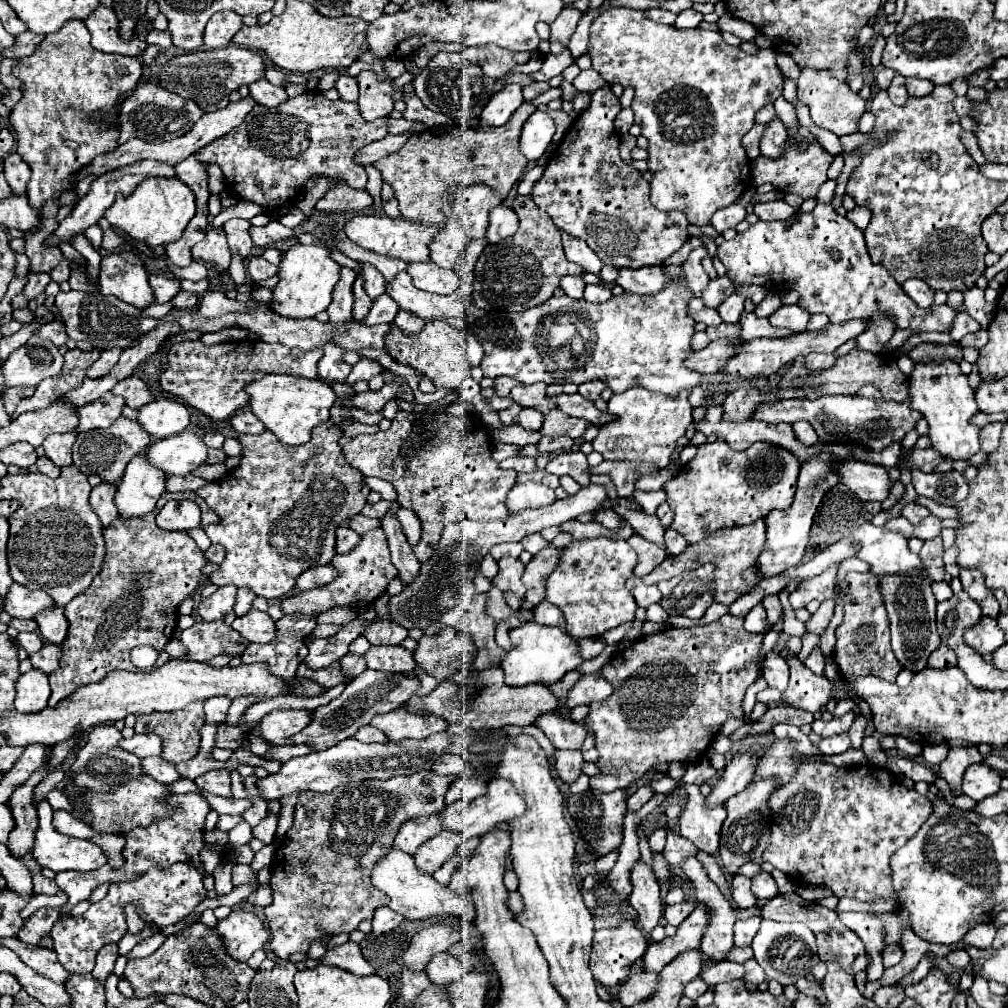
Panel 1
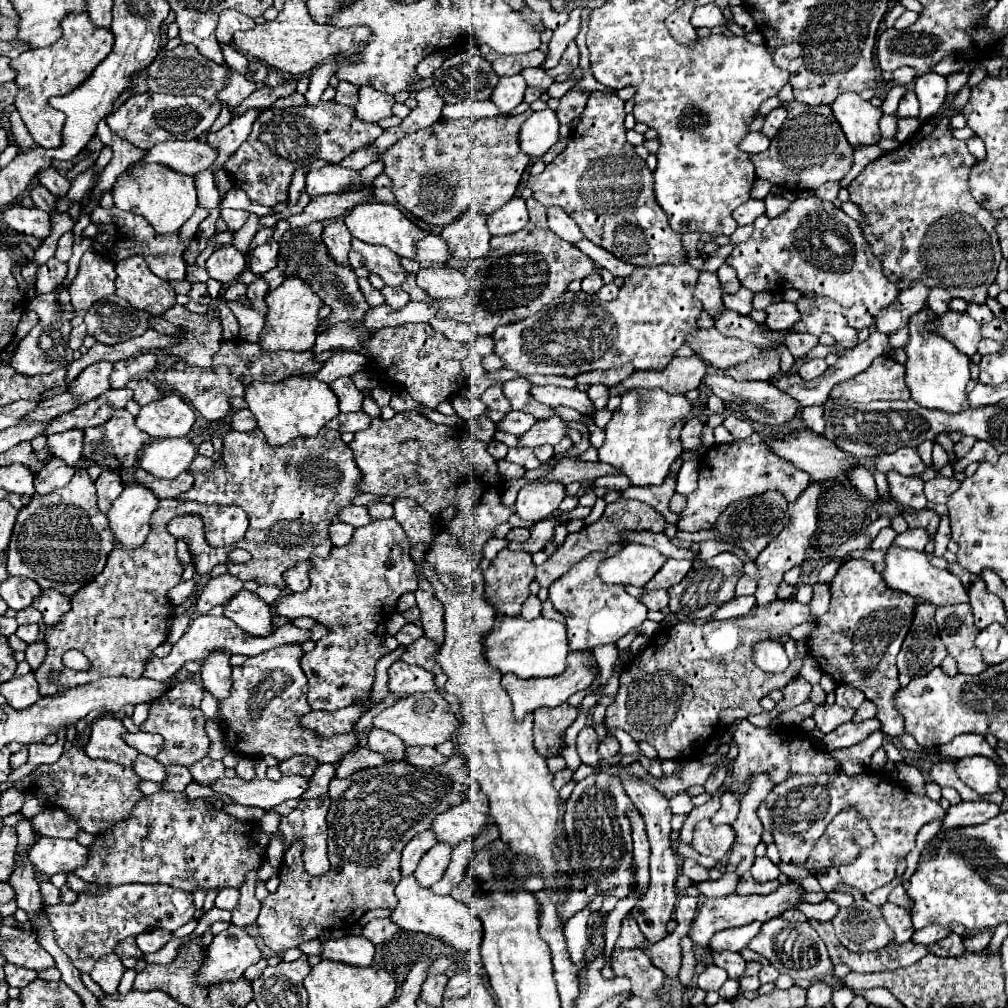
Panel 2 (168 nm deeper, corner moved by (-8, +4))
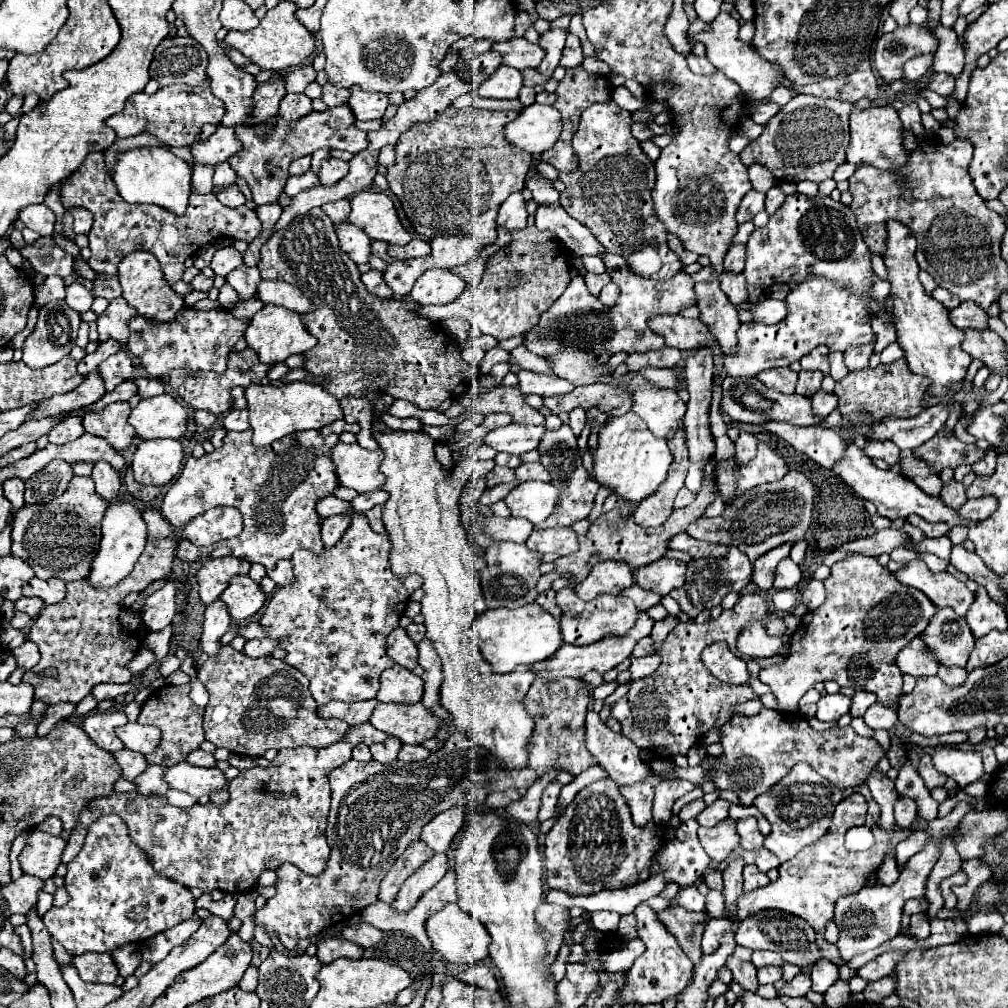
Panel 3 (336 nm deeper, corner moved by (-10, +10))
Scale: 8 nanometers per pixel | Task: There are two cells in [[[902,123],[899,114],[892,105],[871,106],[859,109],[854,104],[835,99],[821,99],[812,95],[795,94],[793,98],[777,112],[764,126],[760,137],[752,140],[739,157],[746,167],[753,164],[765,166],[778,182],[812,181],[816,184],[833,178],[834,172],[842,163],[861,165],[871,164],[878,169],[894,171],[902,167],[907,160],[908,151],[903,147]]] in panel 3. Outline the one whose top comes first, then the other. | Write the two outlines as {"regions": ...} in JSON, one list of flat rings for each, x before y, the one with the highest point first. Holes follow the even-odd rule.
{"regions":[[[795,94,793,98,777,112,764,126,760,137,752,140,739,157,746,167,753,164,765,166,778,182,812,181,816,184,833,178,834,172,842,163,846,163,846,150,850,141,849,115,854,104,835,99,821,99,812,95]],[[892,105,871,106,859,109,853,106,849,115,850,141,846,150,846,162,855,165,871,164,878,169,894,171,907,160,908,151,903,147,903,127,899,114]]]}

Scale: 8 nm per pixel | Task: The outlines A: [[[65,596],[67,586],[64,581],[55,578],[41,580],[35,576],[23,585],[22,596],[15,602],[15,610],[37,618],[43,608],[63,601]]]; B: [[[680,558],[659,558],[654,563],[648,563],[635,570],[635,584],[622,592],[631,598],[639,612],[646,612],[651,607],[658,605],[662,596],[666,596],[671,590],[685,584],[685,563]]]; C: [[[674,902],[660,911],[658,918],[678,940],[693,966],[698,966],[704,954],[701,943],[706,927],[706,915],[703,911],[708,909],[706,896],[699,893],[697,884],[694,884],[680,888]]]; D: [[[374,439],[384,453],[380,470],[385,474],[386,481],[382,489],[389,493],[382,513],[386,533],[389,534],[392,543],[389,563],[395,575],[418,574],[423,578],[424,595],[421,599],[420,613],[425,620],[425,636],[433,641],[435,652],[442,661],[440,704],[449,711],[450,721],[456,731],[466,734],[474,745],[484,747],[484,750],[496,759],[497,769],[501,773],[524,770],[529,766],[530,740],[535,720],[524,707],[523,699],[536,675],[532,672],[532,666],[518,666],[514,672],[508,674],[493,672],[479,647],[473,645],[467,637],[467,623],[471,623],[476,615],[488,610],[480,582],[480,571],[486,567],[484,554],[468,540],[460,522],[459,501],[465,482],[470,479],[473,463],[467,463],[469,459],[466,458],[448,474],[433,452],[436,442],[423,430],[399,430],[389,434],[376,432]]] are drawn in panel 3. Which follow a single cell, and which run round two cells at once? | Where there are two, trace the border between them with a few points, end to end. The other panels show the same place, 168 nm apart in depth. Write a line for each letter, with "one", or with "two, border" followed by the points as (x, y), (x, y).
A: two, border (22, 596), (37, 596), (45, 606)
B: two, border (635, 584), (646, 590), (654, 590), (661, 596)
C: two, border (674, 903), (684, 909), (702, 912)
D: one

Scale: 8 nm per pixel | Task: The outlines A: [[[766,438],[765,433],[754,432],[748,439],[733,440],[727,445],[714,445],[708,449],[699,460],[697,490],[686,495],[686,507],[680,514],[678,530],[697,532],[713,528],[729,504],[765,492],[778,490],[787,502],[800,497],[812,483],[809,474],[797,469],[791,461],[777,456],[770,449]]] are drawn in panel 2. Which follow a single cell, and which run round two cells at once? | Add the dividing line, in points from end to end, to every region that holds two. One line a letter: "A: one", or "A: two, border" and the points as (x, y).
A: one

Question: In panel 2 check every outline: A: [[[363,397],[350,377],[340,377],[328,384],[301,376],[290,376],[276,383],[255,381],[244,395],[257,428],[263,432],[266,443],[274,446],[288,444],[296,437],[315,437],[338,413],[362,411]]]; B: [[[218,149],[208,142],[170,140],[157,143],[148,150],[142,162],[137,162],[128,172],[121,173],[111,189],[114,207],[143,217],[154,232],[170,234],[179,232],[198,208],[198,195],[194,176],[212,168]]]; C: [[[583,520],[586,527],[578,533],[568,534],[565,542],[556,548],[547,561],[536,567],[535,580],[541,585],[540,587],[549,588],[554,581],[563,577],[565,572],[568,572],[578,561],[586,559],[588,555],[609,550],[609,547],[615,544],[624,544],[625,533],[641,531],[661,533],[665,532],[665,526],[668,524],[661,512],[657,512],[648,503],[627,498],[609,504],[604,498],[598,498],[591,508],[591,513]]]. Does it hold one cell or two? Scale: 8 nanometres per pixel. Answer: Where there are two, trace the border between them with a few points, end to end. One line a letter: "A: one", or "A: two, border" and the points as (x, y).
A: two, border (329, 384), (328, 386), (338, 402), (340, 412)
B: two, border (142, 162), (164, 164), (174, 171), (193, 176)
C: two, border (608, 504), (600, 517), (586, 527)

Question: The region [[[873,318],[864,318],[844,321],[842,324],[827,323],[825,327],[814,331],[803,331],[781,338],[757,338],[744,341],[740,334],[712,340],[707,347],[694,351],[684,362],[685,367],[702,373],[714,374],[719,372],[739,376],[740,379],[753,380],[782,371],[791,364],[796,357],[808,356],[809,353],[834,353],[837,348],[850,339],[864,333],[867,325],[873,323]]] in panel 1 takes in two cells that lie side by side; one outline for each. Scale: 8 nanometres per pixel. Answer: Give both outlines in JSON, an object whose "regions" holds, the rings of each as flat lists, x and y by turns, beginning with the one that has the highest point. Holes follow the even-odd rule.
{"regions":[[[864,318,844,321,842,324,827,323,825,327,814,331,803,331,801,333,791,334,781,338,757,338,750,339,742,343,742,347,730,358,722,372,739,376,740,379,753,380,762,376,768,376,782,371,788,364,791,364,796,357,808,356,809,353,834,353,837,348,847,343,850,339,856,339,857,336,864,333,867,325,873,323,873,318]],[[740,334,712,340,707,347,694,351,684,362,685,367,702,373,714,374,721,372,730,358,738,352,742,343,746,343]]]}

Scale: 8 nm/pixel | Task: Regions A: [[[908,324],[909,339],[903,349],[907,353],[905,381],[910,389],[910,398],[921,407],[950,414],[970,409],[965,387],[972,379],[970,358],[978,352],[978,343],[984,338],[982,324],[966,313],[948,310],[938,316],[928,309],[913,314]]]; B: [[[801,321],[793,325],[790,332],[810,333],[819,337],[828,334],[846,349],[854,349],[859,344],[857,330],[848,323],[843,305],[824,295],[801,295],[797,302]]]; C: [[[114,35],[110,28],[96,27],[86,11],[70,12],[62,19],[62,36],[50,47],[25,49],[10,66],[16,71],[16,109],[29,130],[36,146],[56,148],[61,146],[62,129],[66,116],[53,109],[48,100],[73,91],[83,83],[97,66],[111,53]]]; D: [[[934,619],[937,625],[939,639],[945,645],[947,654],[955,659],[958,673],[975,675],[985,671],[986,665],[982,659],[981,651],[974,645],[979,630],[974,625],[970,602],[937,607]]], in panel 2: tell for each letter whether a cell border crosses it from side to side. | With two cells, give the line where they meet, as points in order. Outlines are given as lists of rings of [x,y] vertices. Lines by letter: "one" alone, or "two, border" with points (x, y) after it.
A: two, border (938, 316), (935, 331), (969, 358)
B: one
C: one
D: one

